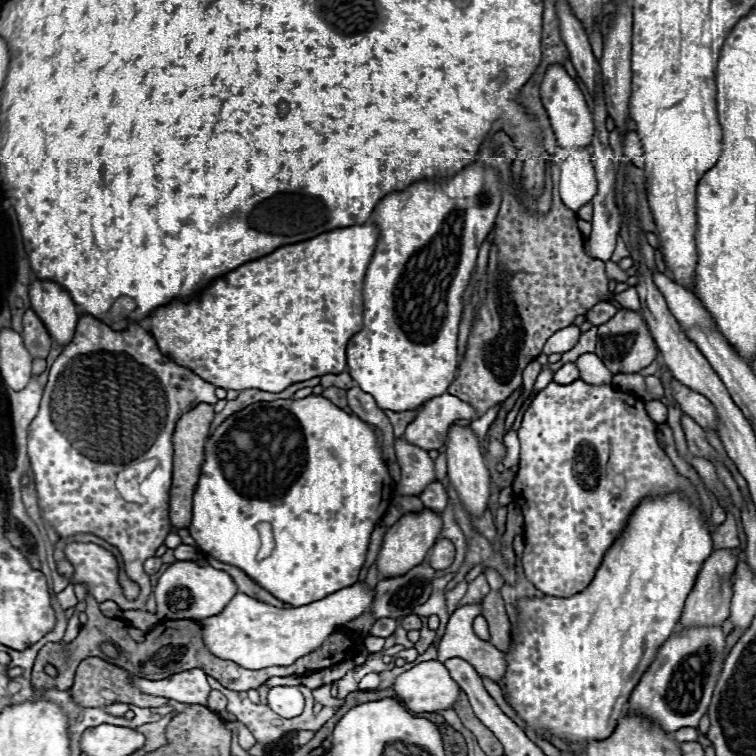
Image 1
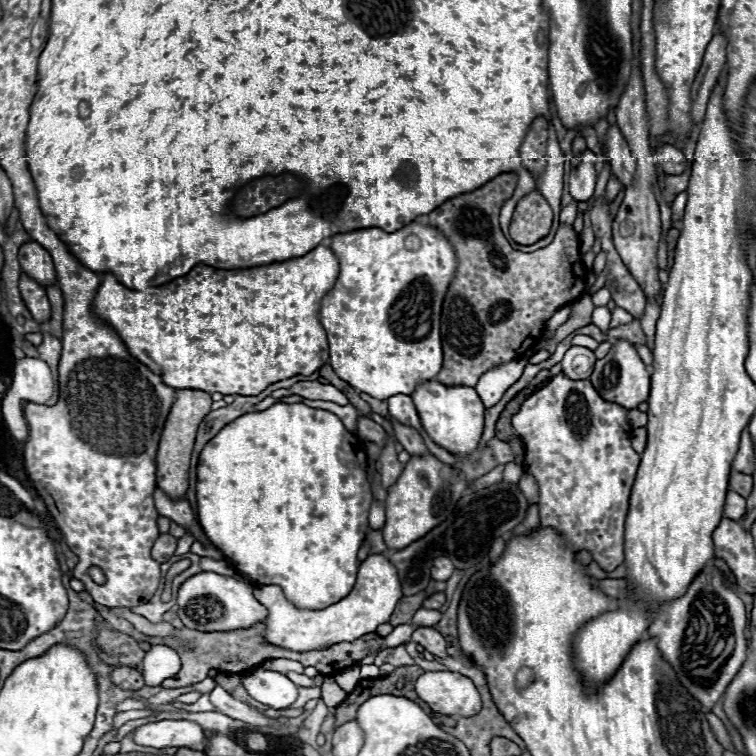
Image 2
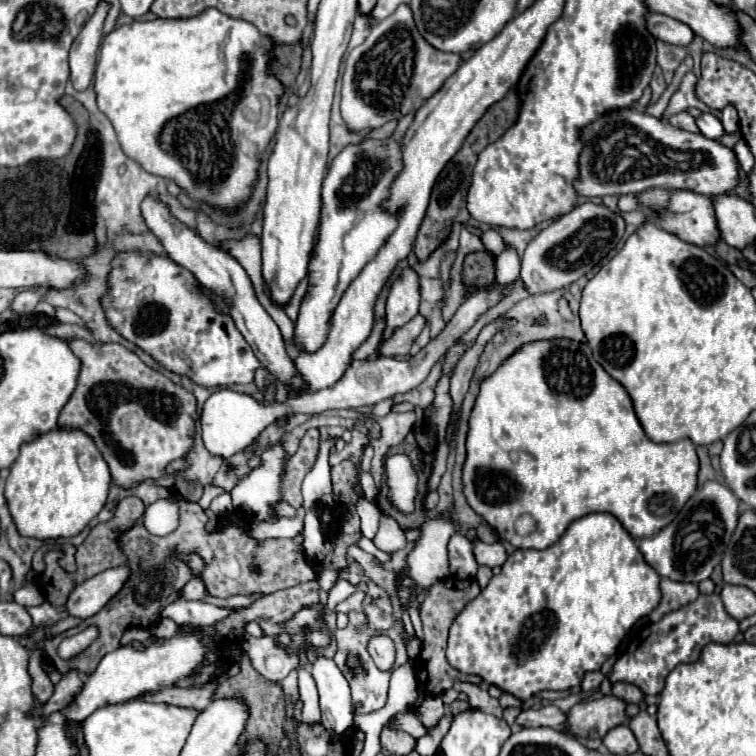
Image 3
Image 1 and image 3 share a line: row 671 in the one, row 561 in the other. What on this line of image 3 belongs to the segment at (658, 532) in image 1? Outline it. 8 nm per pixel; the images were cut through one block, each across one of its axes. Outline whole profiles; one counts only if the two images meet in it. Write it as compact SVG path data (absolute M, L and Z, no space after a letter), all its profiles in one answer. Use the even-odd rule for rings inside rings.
M594 512L594 514L586 514L578 520L574 520L568 530L564 532L564 536L552 544L546 550L516 550L512 556L508 556L508 560L504 562L502 570L492 576L490 584L470 602L466 604L466 608L458 614L458 618L454 620L452 628L450 628L450 638L448 638L448 662L458 668L464 674L478 674L482 676L484 682L498 686L500 690L528 700L532 694L542 692L542 690L568 690L580 684L584 672L590 670L600 670L600 666L616 652L618 644L622 642L622 638L626 636L626 632L644 616L648 616L656 604L660 602L660 576L656 576L654 568L648 568L648 562L644 560L644 556L640 556L638 544L636 540L628 534L628 530L620 524L620 520L608 512Z

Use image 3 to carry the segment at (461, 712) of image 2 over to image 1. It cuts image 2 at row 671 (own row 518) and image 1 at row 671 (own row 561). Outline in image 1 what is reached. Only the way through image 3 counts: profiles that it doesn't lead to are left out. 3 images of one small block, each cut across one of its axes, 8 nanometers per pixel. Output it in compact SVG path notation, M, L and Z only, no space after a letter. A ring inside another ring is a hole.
M438 660L416 664L408 672L400 674L392 688L410 712L450 710L460 696L460 686Z

